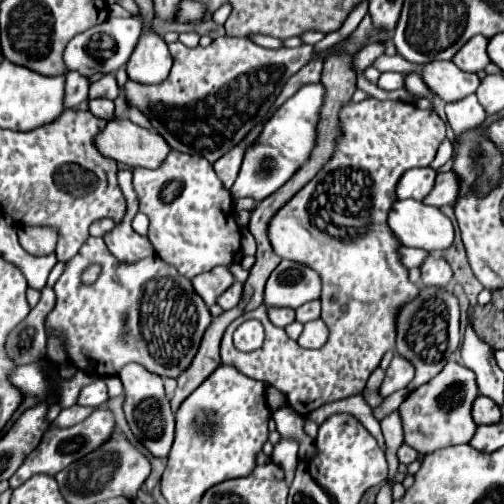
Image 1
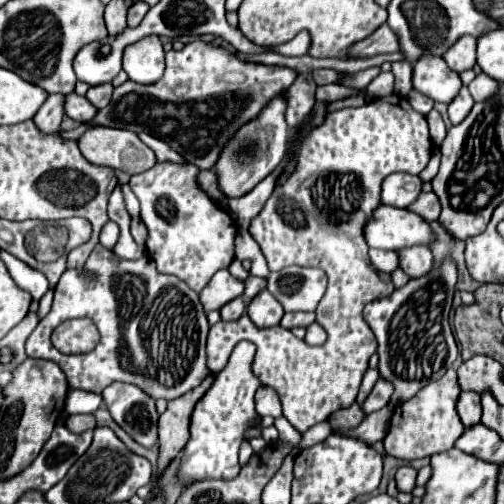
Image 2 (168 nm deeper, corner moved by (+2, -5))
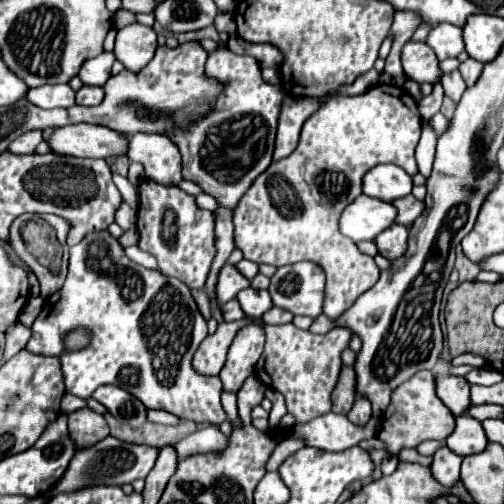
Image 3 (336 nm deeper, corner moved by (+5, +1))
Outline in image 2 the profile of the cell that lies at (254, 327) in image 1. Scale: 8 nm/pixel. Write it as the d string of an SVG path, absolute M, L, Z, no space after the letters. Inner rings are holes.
M241 341L231 357L227 367L215 375L211 389L203 395L201 403L197 403L191 419L191 439L185 447L185 455L181 459L179 475L183 485L189 485L197 479L233 479L237 477L239 465L239 445L243 443L243 433L249 429L249 423L257 417L255 413L255 391L261 387L259 379L253 375L253 357L255 345L251 341Z

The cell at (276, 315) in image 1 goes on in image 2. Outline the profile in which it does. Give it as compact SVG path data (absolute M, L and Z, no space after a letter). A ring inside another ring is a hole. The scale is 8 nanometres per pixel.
M261 291L247 305L247 315L249 315L249 319L257 327L273 327L273 325L279 325L283 313L285 311L283 311L281 303L269 291Z

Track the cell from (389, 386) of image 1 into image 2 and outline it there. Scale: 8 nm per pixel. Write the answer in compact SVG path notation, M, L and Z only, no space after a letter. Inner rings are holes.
M379 379L373 387L373 391L369 393L369 397L365 399L365 403L361 405L363 413L369 415L373 411L379 411L381 407L385 407L389 403L389 397L393 393L393 387L389 387L389 383L385 383L385 379Z

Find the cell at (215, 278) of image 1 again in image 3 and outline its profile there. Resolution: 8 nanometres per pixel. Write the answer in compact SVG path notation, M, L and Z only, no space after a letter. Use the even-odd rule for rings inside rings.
M224 265L222 271L218 273L218 285L216 285L218 305L234 299L236 293L240 293L246 287L250 287L250 281L236 267L234 265Z

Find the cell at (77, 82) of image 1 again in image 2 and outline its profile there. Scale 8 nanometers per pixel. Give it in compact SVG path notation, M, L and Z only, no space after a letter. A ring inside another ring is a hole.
M49 95L47 101L43 103L41 111L37 111L33 121L39 131L53 133L59 129L61 119L63 119L63 97L65 95Z

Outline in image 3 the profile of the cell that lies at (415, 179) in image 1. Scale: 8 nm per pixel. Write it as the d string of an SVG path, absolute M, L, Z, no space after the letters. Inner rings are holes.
M376 165L362 179L362 191L368 197L392 203L400 197L410 195L412 177L398 165Z

